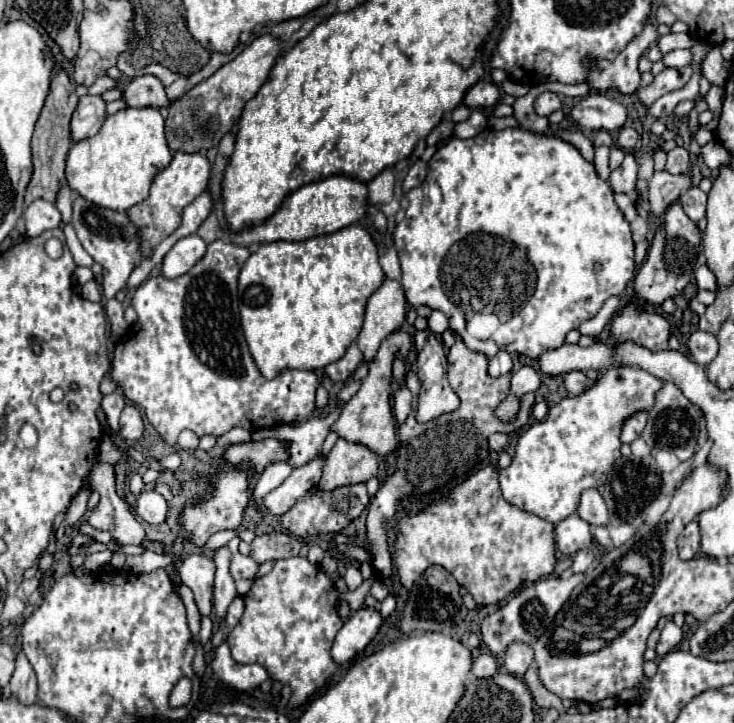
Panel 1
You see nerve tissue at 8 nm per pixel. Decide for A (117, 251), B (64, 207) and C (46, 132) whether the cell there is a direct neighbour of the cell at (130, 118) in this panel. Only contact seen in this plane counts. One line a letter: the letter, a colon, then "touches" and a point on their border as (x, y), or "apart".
A: touches (99, 205)
B: touches (70, 188)
C: touches (65, 161)

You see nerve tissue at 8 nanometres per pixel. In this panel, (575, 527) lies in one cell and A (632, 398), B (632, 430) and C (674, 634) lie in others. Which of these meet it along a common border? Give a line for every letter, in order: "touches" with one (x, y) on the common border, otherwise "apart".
A: touches (565, 518)
B: apart
C: apart

